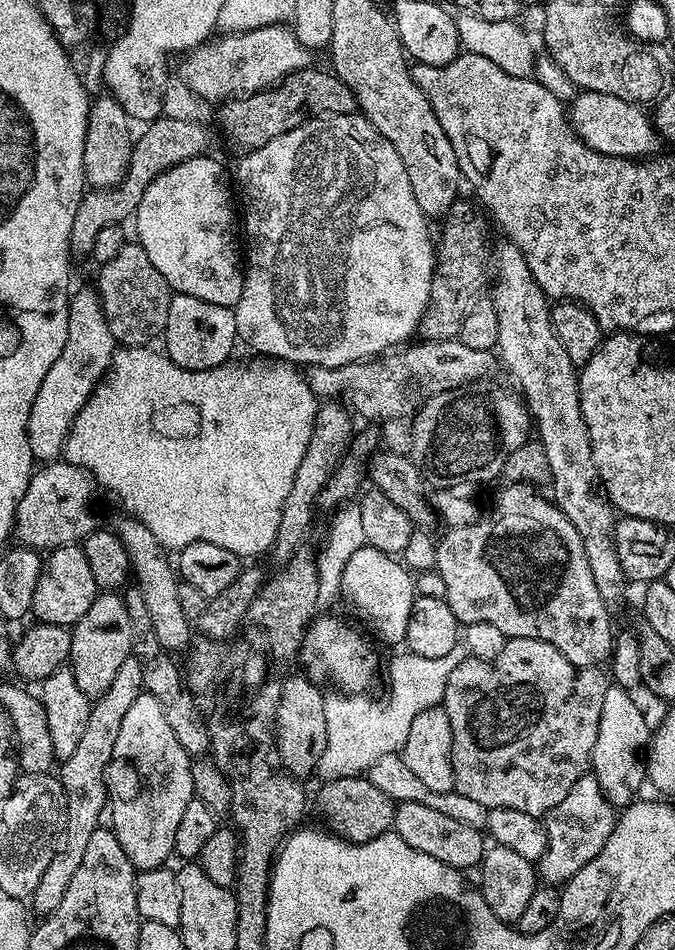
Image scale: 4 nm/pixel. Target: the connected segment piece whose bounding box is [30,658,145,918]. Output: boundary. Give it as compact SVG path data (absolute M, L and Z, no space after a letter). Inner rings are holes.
M133 658L128 659L119 667L118 674L107 687L106 692L91 701L90 718L86 718L86 730L82 733L82 739L78 741L74 754L70 754L70 758L66 758L59 765L58 779L65 794L68 795L68 817L60 849L54 854L50 866L46 866L42 879L39 880L38 886L30 897L31 911L35 915L37 912L37 917L43 918L49 916L54 910L58 910L58 902L62 902L66 889L70 887L70 878L74 878L78 865L82 862L82 854L90 842L90 834L94 834L94 830L101 827L100 815L103 812L105 815L110 804L104 775L106 766L114 754L114 738L118 738L118 730L134 698L138 698L143 691L145 691L143 666Z

